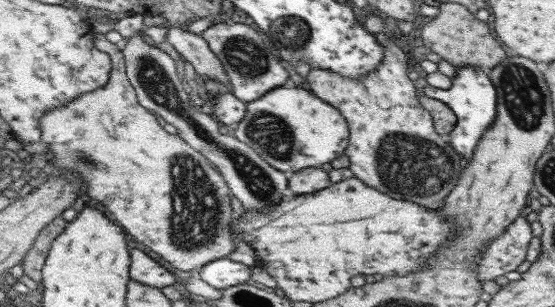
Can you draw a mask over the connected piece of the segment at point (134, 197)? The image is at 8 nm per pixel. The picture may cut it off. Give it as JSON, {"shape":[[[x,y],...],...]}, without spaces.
{"shape":[[[97,34],[96,46],[112,56],[112,73],[108,85],[99,90],[83,94],[81,97],[77,97],[77,101],[73,100],[73,103],[68,103],[68,106],[65,107],[59,107],[57,111],[47,111],[43,117],[43,121],[40,123],[43,127],[42,143],[47,144],[49,146],[49,152],[54,154],[55,158],[53,162],[63,169],[63,171],[74,172],[77,176],[81,176],[81,180],[85,184],[85,189],[83,189],[84,195],[96,201],[99,206],[106,208],[114,216],[114,221],[122,226],[133,239],[141,242],[149,251],[157,253],[171,267],[179,269],[179,271],[197,272],[201,266],[209,263],[209,261],[227,257],[235,248],[235,241],[230,232],[231,223],[229,221],[233,217],[231,217],[231,205],[229,205],[229,191],[227,191],[227,185],[223,182],[223,177],[214,170],[213,165],[205,160],[205,157],[201,153],[198,153],[195,149],[189,147],[188,144],[185,144],[185,141],[179,135],[165,133],[159,127],[157,119],[147,109],[141,107],[139,101],[135,101],[134,89],[131,87],[127,72],[125,71],[125,56],[121,47],[122,44],[111,43],[105,37],[105,34]]]}

